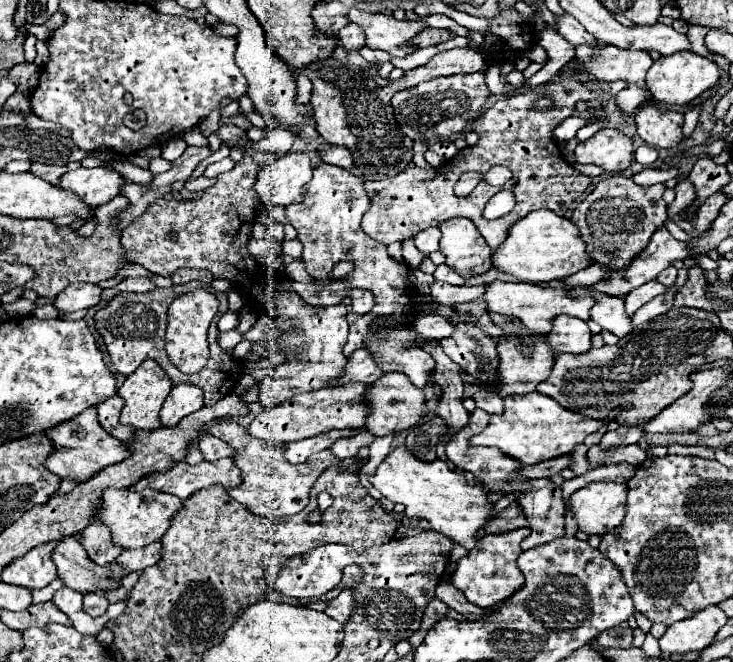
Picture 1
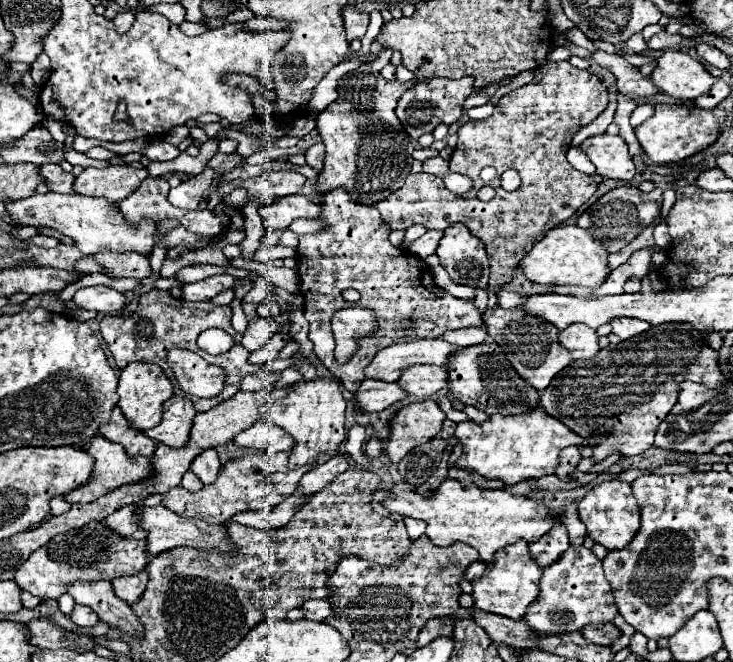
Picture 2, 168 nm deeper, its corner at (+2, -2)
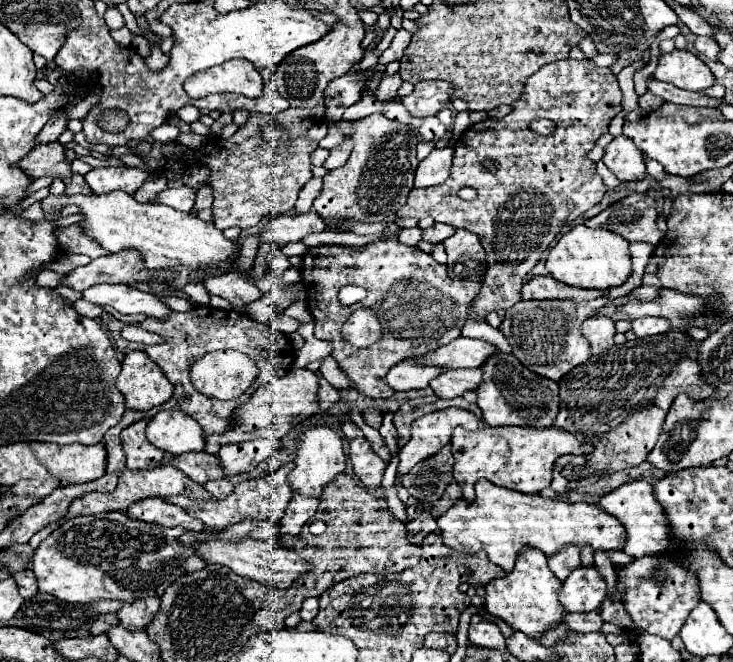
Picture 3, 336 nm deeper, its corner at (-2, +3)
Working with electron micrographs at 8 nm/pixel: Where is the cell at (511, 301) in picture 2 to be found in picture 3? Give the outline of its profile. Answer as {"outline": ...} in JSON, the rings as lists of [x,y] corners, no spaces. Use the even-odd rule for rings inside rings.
{"outline":[[[535,276],[523,286],[523,300],[571,300],[575,304],[595,300],[599,296],[607,294],[607,290],[583,290],[573,288],[567,284],[561,284],[559,280],[553,280],[551,276]]]}

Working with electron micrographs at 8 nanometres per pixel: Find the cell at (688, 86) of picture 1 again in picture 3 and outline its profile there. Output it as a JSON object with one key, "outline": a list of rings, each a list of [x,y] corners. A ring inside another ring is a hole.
{"outline":[[[673,50],[669,54],[659,54],[659,64],[653,72],[653,78],[693,92],[701,92],[715,84],[709,66],[689,50]]]}

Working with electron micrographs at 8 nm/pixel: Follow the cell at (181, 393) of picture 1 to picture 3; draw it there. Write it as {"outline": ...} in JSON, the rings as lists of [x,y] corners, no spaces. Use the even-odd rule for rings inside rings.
{"outline":[[[161,410],[147,424],[147,438],[167,454],[203,452],[205,436],[201,426],[181,410]]]}

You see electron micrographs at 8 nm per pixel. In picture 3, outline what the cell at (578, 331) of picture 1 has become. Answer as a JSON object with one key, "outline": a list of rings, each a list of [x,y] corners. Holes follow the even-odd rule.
{"outline":[[[597,316],[597,318],[589,318],[583,326],[581,326],[583,336],[589,340],[593,354],[601,354],[609,348],[615,346],[615,320],[609,316]]]}

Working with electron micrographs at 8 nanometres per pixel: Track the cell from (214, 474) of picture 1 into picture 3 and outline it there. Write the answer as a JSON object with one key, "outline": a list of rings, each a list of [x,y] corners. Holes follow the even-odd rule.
{"outline":[[[281,468],[277,472],[273,472],[267,478],[255,478],[251,482],[241,482],[235,492],[223,500],[209,500],[209,502],[199,502],[199,500],[191,500],[185,496],[169,496],[167,502],[181,506],[185,512],[189,512],[193,518],[199,518],[207,528],[213,530],[225,530],[237,522],[243,520],[269,520],[269,522],[279,522],[281,516],[285,514],[285,508],[291,500],[293,492],[287,484],[287,470]]]}

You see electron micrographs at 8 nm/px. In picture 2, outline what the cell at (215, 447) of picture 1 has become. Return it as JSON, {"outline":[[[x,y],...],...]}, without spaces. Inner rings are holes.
{"outline":[[[205,449],[201,455],[197,455],[197,459],[191,465],[191,471],[203,481],[203,483],[213,483],[217,479],[217,473],[221,469],[219,457],[215,449]]]}

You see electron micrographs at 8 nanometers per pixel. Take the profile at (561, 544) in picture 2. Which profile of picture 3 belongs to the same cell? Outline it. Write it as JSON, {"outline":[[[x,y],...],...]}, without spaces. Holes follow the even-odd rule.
{"outline":[[[567,546],[567,548],[563,548],[561,552],[557,552],[555,556],[549,558],[549,568],[553,570],[553,574],[555,574],[561,582],[567,580],[569,572],[573,572],[573,568],[581,566],[579,552],[581,552],[579,546]]]}

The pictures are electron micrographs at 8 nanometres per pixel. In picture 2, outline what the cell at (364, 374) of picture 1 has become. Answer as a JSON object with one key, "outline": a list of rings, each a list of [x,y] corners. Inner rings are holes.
{"outline":[[[417,339],[409,343],[395,343],[381,349],[365,367],[367,379],[379,381],[397,381],[401,371],[413,363],[429,363],[443,367],[447,357],[457,351],[457,345],[451,345],[443,339]]]}

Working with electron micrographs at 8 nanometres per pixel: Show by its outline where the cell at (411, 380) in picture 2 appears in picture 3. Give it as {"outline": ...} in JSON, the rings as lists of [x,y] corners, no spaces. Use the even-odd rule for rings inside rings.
{"outline":[[[469,368],[469,370],[445,370],[441,376],[437,376],[431,382],[431,388],[435,396],[439,398],[457,398],[465,392],[475,392],[477,386],[481,386],[483,372],[481,368]]]}

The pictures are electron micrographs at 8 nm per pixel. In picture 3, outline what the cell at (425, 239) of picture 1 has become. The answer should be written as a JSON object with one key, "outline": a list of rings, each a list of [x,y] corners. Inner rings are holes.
{"outline":[[[433,224],[431,228],[425,228],[425,230],[423,230],[423,240],[425,240],[425,242],[431,242],[431,244],[437,244],[437,242],[443,242],[443,240],[447,240],[449,236],[453,236],[453,232],[455,232],[453,226]]]}

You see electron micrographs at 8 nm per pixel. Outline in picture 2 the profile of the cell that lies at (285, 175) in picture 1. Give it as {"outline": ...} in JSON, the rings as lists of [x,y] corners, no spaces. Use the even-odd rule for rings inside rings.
{"outline":[[[289,195],[281,197],[281,201],[275,201],[273,205],[259,207],[259,215],[263,217],[263,225],[267,231],[289,227],[289,223],[297,217],[303,219],[317,219],[319,217],[319,205],[309,201],[305,195]]]}

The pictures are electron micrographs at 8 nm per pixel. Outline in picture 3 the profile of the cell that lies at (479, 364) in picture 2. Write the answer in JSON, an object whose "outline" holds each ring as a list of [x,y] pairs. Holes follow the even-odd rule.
{"outline":[[[497,352],[485,366],[485,382],[477,388],[477,406],[483,410],[483,420],[489,426],[527,426],[527,428],[551,428],[559,408],[559,384],[537,376],[527,370],[513,354]]]}

